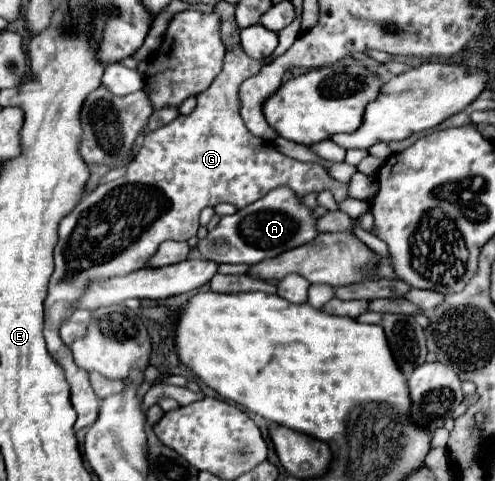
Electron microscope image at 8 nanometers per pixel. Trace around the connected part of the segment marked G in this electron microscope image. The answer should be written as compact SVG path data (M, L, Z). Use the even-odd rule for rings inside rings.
M237 45L227 51L223 71L215 77L215 81L209 85L209 89L197 93L197 107L187 117L177 117L165 127L159 127L157 131L151 131L145 135L143 145L139 153L133 157L133 161L127 167L125 181L115 179L111 183L97 185L93 191L89 191L83 201L59 223L59 243L55 247L55 273L49 281L49 295L45 301L45 341L49 353L63 365L67 383L71 385L71 403L77 411L77 423L75 431L91 425L97 419L99 413L99 399L95 397L89 373L75 365L69 345L65 345L59 337L59 327L73 315L75 305L79 303L85 289L91 285L91 281L97 279L109 279L133 273L147 263L147 259L157 251L157 247L171 239L171 241L187 241L189 237L197 235L199 229L199 213L205 207L215 207L219 203L231 203L237 209L243 209L245 205L257 201L265 193L277 187L289 187L299 197L305 197L307 193L319 193L323 189L329 189L335 195L335 201L341 201L347 197L347 183L339 183L329 177L329 173L319 163L301 163L297 159L291 159L283 153L279 153L275 147L265 147L267 143L261 141L261 137L253 137L239 115L239 87L245 79L257 75L263 65L267 65L269 59L249 59L243 49Z

